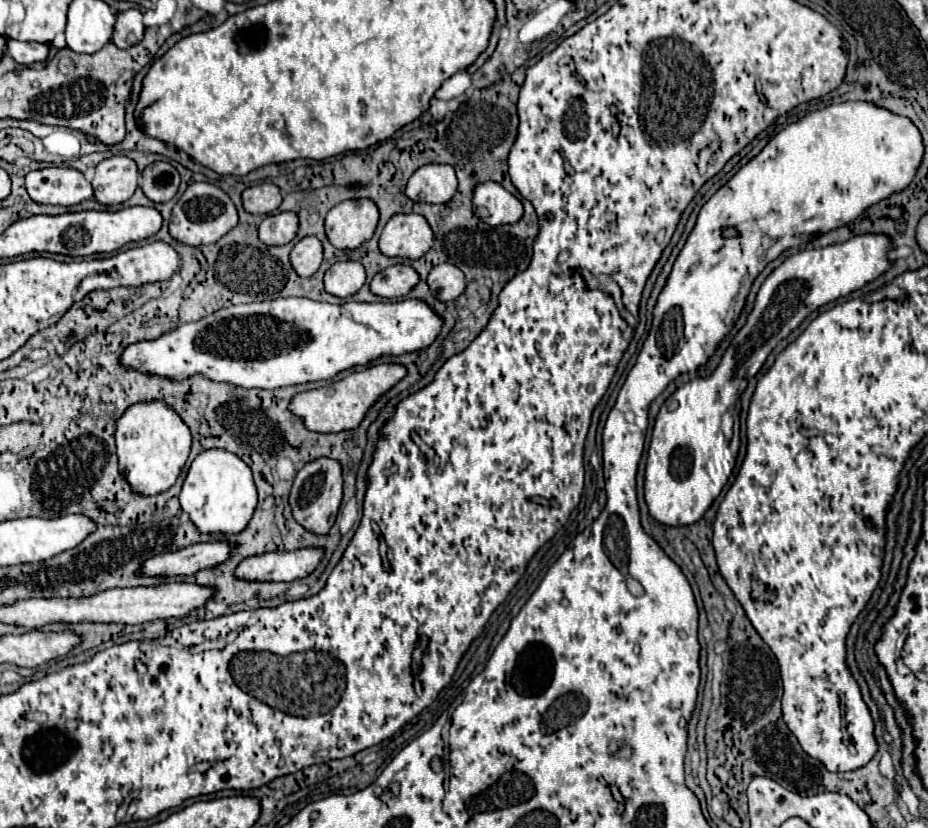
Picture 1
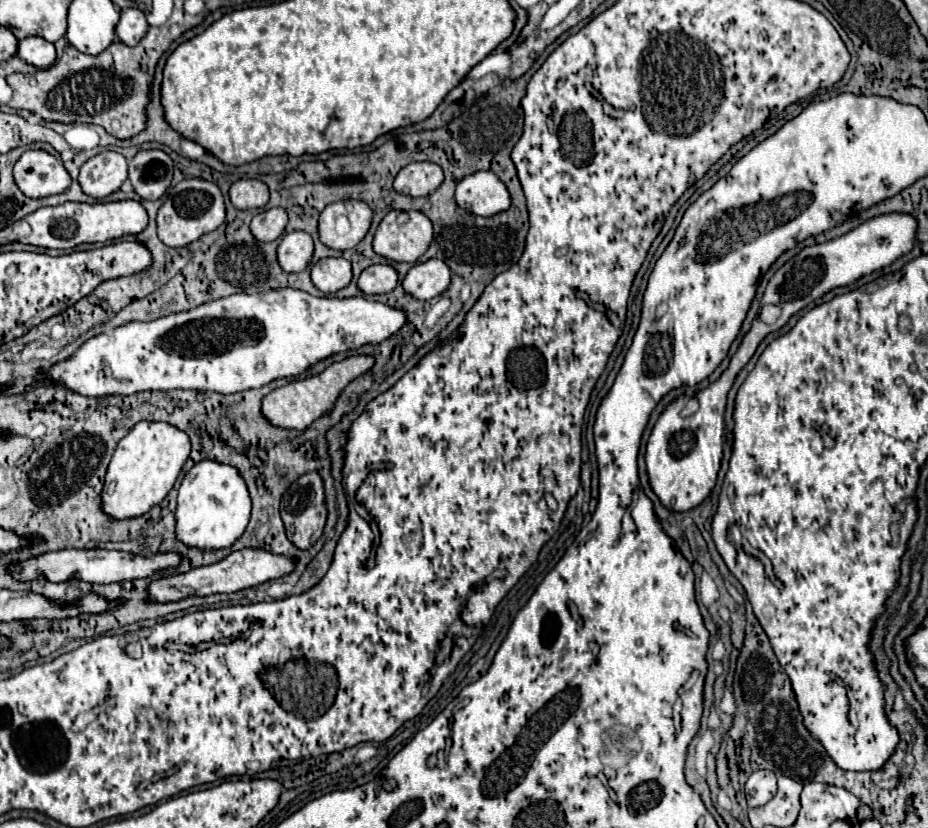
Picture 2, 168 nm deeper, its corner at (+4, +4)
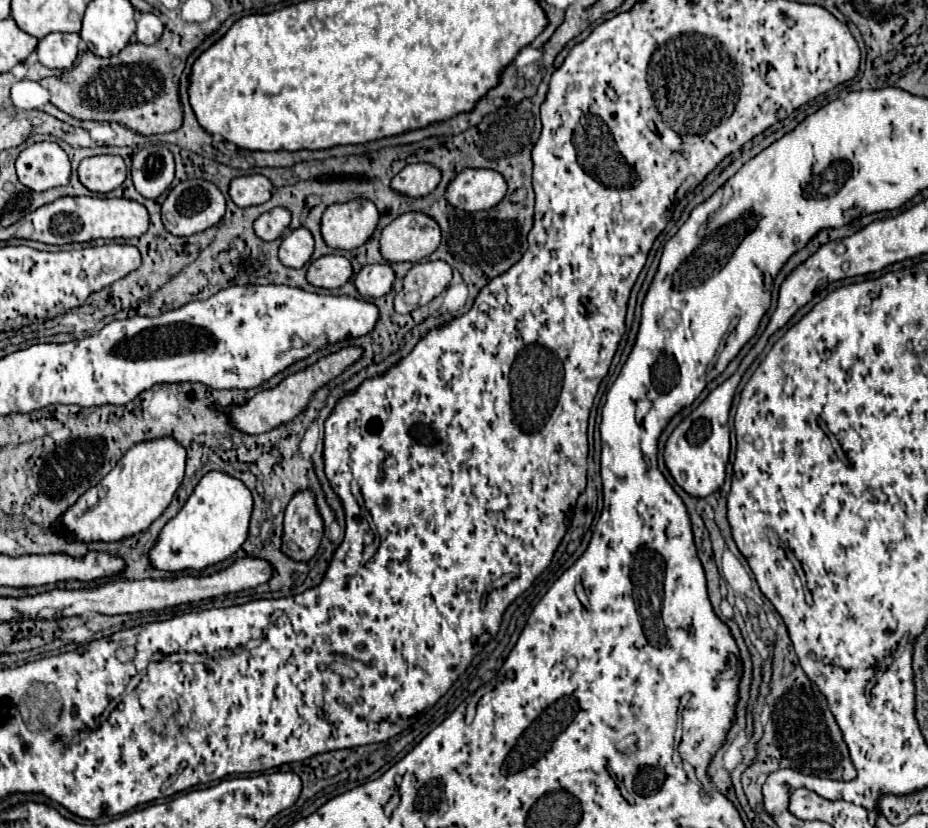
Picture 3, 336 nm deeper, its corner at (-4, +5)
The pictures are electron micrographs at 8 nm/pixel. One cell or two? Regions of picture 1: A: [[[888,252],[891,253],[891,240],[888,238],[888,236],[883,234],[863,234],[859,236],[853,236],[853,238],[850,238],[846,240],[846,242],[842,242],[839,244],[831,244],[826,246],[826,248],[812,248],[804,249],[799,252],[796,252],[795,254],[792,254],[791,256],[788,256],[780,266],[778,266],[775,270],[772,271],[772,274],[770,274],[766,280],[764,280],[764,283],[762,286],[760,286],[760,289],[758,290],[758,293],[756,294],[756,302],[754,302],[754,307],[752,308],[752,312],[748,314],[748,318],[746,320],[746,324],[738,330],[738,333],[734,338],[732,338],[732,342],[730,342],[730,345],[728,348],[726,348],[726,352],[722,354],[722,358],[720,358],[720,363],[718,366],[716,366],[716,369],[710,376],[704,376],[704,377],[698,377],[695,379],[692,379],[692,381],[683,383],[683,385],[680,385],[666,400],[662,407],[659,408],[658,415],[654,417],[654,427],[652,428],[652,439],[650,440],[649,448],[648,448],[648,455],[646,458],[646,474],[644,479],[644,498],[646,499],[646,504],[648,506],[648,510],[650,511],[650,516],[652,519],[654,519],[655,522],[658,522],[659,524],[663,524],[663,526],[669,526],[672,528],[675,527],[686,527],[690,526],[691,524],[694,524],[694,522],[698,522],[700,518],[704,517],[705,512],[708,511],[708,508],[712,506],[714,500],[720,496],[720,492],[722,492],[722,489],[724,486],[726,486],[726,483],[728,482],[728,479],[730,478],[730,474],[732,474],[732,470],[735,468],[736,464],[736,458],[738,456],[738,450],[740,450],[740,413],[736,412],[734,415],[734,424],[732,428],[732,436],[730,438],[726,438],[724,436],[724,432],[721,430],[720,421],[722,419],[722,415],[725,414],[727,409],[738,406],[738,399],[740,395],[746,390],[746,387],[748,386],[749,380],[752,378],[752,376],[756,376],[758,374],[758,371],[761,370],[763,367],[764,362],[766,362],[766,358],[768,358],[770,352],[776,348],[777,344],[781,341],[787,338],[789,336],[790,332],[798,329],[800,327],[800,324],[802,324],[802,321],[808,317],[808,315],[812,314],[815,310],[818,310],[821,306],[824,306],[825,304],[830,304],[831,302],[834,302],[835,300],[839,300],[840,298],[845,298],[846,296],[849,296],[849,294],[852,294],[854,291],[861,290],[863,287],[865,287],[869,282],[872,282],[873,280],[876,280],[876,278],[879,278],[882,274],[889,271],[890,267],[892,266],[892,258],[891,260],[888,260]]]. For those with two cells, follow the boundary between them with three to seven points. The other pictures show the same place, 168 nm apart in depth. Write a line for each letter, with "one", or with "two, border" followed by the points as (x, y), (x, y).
A: one

